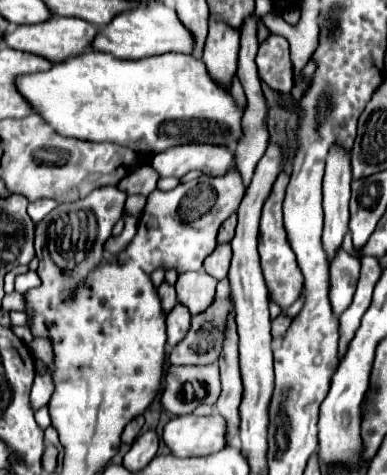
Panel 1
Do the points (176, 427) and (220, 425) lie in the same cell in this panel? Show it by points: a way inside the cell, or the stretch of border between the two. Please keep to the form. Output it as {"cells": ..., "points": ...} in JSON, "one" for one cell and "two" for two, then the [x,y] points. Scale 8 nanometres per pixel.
{"cells":"one","points":[[198,429]]}

